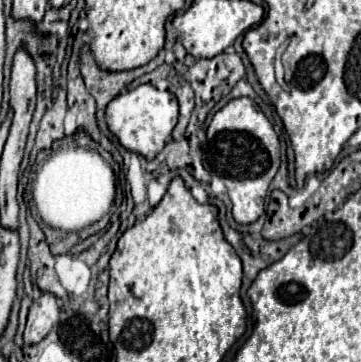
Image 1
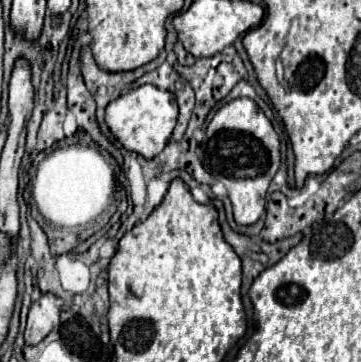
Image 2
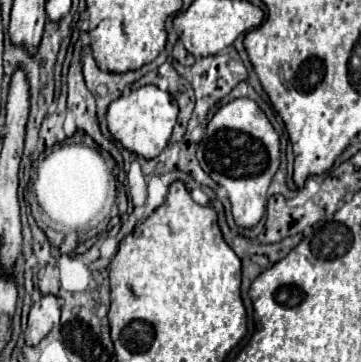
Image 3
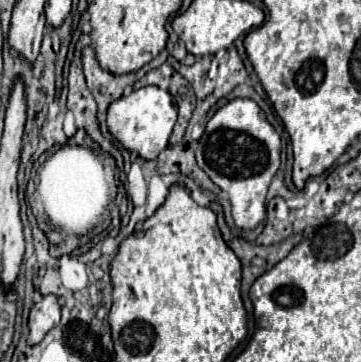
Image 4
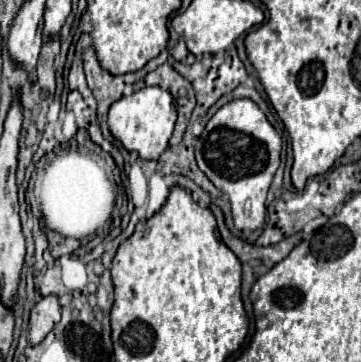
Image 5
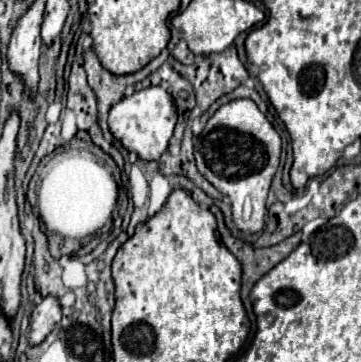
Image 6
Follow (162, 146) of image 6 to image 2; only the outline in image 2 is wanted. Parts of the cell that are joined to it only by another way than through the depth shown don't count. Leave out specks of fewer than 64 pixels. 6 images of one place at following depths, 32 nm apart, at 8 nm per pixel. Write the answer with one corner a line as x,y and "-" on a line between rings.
152,84
138,86
134,90
118,96
106,108
106,124
108,124
110,132
118,138
118,142
126,150
136,152
136,154
144,156
146,160
152,160
154,156
158,156
164,150
164,146
168,144
172,130
176,126
176,118
178,118
178,104
176,104
174,94
162,92

